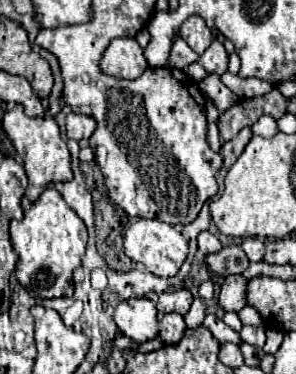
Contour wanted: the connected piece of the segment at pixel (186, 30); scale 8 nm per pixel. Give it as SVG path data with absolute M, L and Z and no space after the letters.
M190 16L188 20L184 20L184 24L180 26L180 36L196 54L202 54L212 42L212 32L200 16Z

